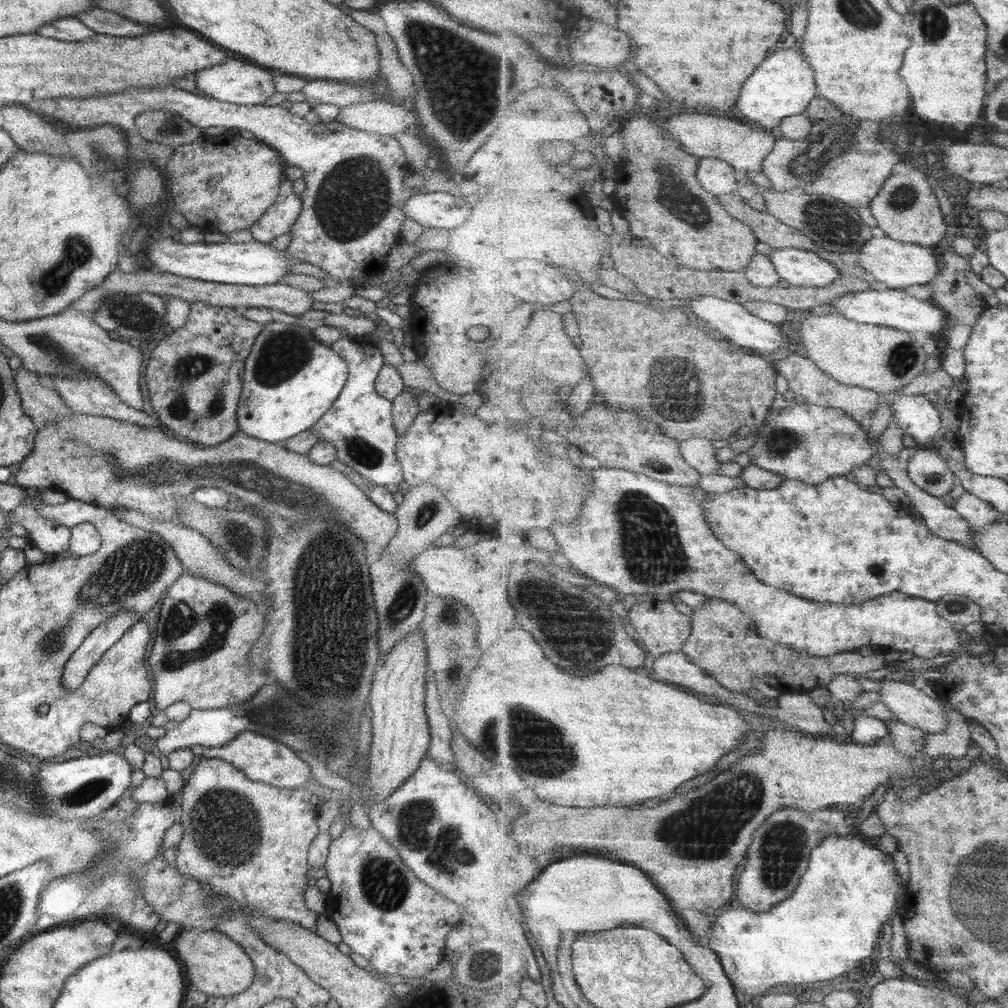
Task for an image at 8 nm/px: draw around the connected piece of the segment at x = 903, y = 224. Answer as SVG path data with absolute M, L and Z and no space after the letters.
M913 168L907 174L892 174L885 181L881 192L873 200L873 216L887 237L901 242L920 243L921 246L934 247L949 240L951 224L943 218L939 208L939 198L927 182L923 170Z

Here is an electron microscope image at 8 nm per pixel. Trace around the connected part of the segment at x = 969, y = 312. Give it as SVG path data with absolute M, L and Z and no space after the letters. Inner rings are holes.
M950 246L942 252L941 257L946 265L928 284L932 288L930 298L946 312L950 324L976 324L990 306L983 299L983 295L969 284L967 279L967 271L971 271L969 259L959 256Z

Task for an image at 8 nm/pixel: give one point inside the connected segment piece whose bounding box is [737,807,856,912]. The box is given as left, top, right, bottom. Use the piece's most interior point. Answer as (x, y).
(774, 870)

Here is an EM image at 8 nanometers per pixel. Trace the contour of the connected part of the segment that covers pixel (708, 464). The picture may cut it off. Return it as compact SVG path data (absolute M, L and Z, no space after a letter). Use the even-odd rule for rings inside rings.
M703 437L690 438L680 443L683 459L704 477L709 474L717 475L721 470L721 463L717 459L719 446L722 447L722 444Z

